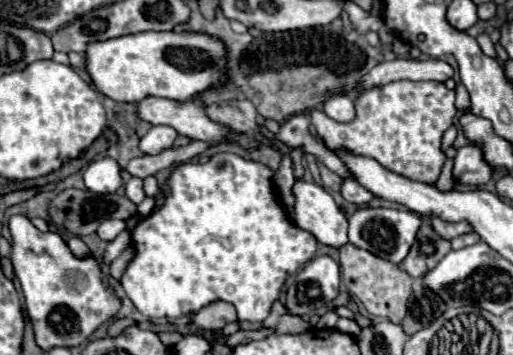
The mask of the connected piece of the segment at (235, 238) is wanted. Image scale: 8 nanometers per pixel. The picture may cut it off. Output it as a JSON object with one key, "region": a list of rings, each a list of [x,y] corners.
{"region":[[[216,153],[214,157],[210,157],[208,163],[184,163],[180,165],[168,179],[168,193],[166,193],[166,203],[162,209],[154,211],[152,217],[144,219],[142,223],[136,225],[136,229],[132,231],[132,243],[136,247],[136,257],[130,261],[130,265],[126,267],[120,283],[126,291],[126,295],[132,299],[132,303],[136,305],[136,309],[146,315],[146,317],[182,317],[182,315],[190,315],[198,309],[202,309],[202,305],[208,305],[212,301],[228,301],[236,307],[238,311],[238,319],[240,321],[264,321],[270,313],[270,305],[280,297],[280,287],[284,285],[284,281],[296,273],[304,263],[308,263],[312,259],[312,253],[316,249],[316,241],[312,239],[312,235],[300,227],[296,227],[294,223],[290,223],[284,217],[284,211],[278,203],[276,191],[274,191],[274,183],[272,183],[272,169],[268,169],[262,163],[244,159],[236,153]]]}

